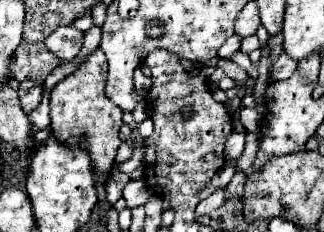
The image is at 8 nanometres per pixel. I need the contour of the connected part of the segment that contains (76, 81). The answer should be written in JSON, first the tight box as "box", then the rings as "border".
{"box":[51,48,123,182],"border":[[[101,48],[87,54],[77,70],[65,76],[53,90],[51,90],[51,130],[57,140],[65,144],[81,144],[87,142],[87,152],[91,154],[93,168],[103,174],[103,182],[109,178],[109,170],[115,164],[115,154],[121,144],[119,128],[123,124],[121,108],[107,98],[107,64],[105,54]]]}

